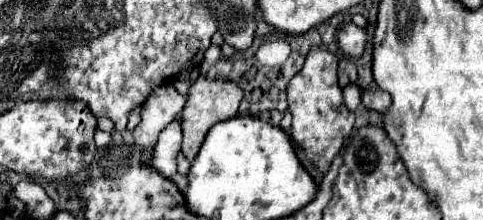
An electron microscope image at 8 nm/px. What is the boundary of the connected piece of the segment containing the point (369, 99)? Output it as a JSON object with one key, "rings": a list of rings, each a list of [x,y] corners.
{"rings":[[[361,90],[361,102],[363,102],[363,106],[365,106],[367,110],[377,110],[377,112],[381,112],[381,110],[387,110],[391,98],[389,98],[389,94],[383,92],[383,90],[373,90],[373,92]]]}

